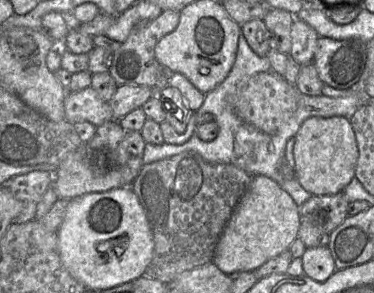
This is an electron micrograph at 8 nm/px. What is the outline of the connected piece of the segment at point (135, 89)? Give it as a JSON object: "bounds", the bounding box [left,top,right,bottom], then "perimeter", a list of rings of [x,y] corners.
{"bounds":[109,85,155,121],"perimeter":[[[121,85],[109,101],[113,119],[119,121],[134,109],[141,108],[155,92],[140,85]]]}

